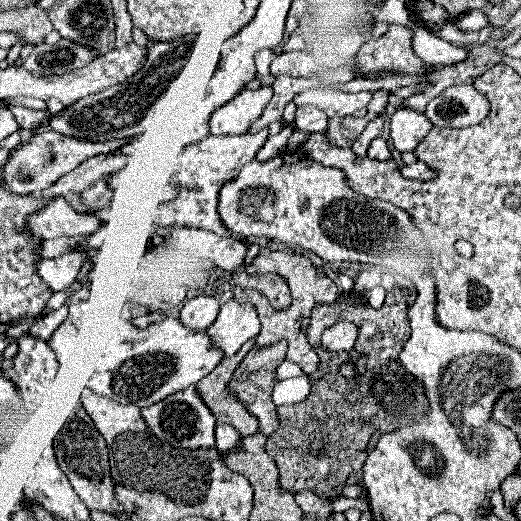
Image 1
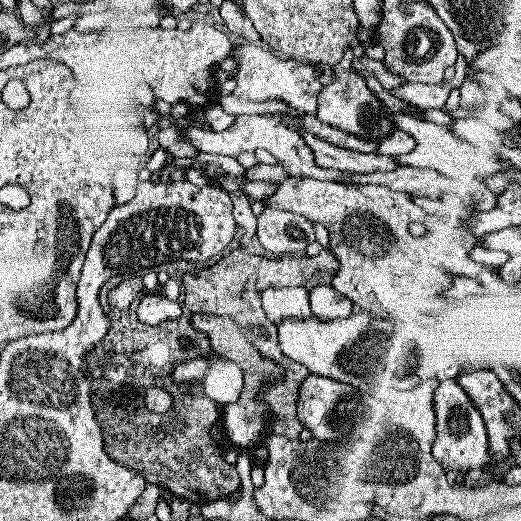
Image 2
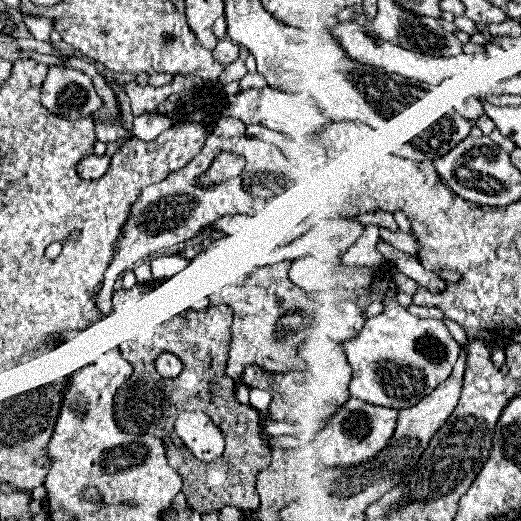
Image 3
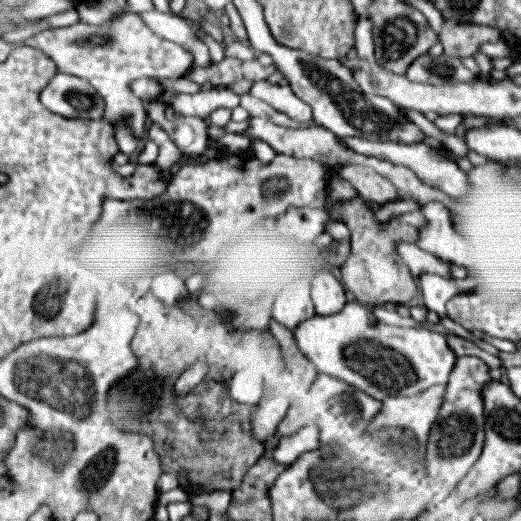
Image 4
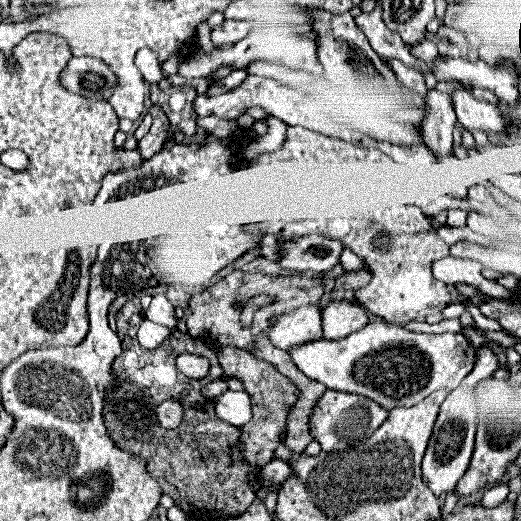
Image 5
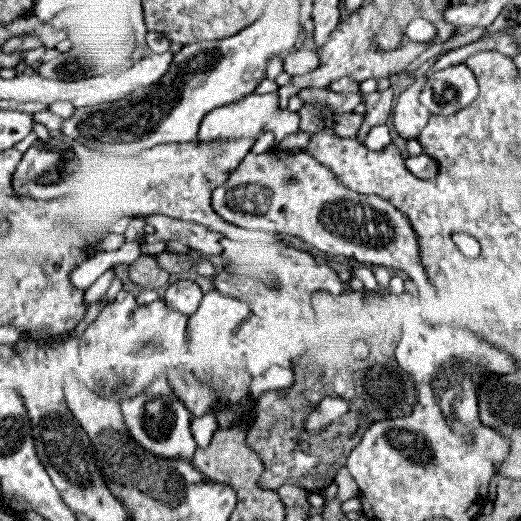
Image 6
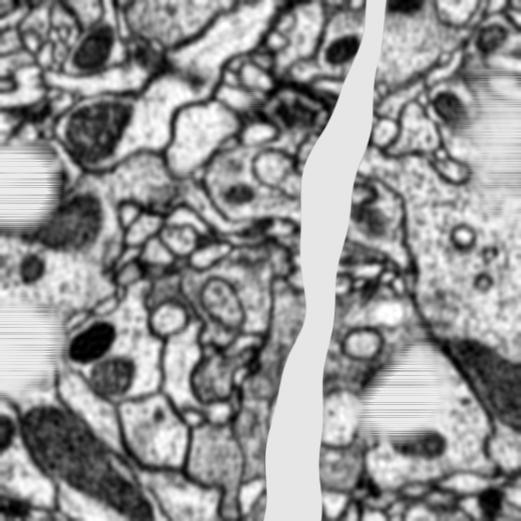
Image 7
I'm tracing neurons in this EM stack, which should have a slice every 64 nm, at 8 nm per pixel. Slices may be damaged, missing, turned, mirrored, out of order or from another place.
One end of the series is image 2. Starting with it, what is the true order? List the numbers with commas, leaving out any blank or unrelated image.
2, 5, 4, 1, 6, 3, 7

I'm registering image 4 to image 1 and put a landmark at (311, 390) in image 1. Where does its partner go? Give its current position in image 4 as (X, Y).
(230, 389)

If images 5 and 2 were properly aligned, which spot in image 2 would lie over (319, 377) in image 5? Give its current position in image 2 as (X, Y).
(311, 365)

